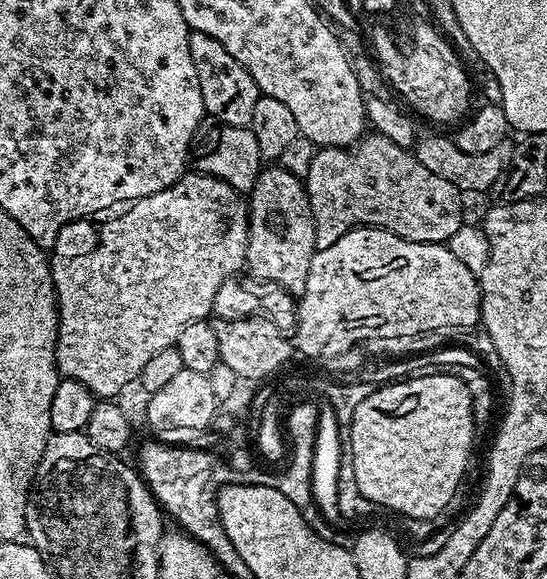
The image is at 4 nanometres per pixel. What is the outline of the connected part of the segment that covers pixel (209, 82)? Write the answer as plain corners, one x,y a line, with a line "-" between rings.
192,31
188,36
190,41
190,57
194,61
194,69
198,73
198,85
202,89
202,101
205,112
217,119
217,124
225,127
246,127
254,117
254,105
260,100
260,90
250,77
250,73
210,33

